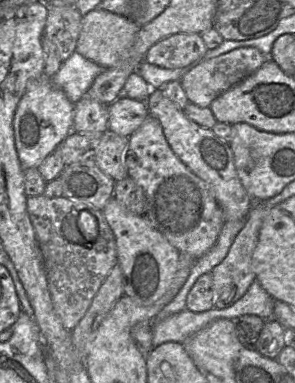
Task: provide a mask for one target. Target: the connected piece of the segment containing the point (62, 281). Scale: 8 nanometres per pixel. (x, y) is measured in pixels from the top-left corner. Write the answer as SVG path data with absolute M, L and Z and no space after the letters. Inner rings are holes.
M62 196L28 197L27 211L42 254L54 311L64 327L71 331L84 317L107 275L118 263L115 236L98 209ZM83 210L94 215L98 222L99 233L93 243L86 242L78 229L77 218Z

